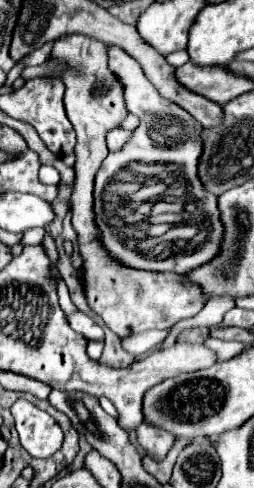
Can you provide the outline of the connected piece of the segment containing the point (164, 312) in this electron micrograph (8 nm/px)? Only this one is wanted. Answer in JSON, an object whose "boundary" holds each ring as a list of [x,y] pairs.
{"boundary":[[[68,34],[56,40],[52,56],[56,60],[68,60],[68,64],[72,64],[72,72],[64,72],[62,82],[66,84],[66,114],[78,138],[78,144],[74,148],[76,180],[72,194],[72,226],[78,234],[80,254],[84,260],[84,294],[88,306],[104,320],[104,324],[110,330],[114,330],[120,338],[124,338],[128,334],[144,330],[168,330],[178,320],[196,316],[202,310],[204,300],[198,288],[184,286],[184,280],[180,280],[180,276],[176,274],[132,270],[118,264],[116,260],[112,260],[112,256],[108,256],[108,252],[98,240],[98,228],[94,224],[92,212],[94,176],[102,160],[108,156],[106,132],[118,126],[130,114],[124,104],[124,86],[116,80],[116,76],[112,76],[104,46],[106,44],[96,38]]]}

